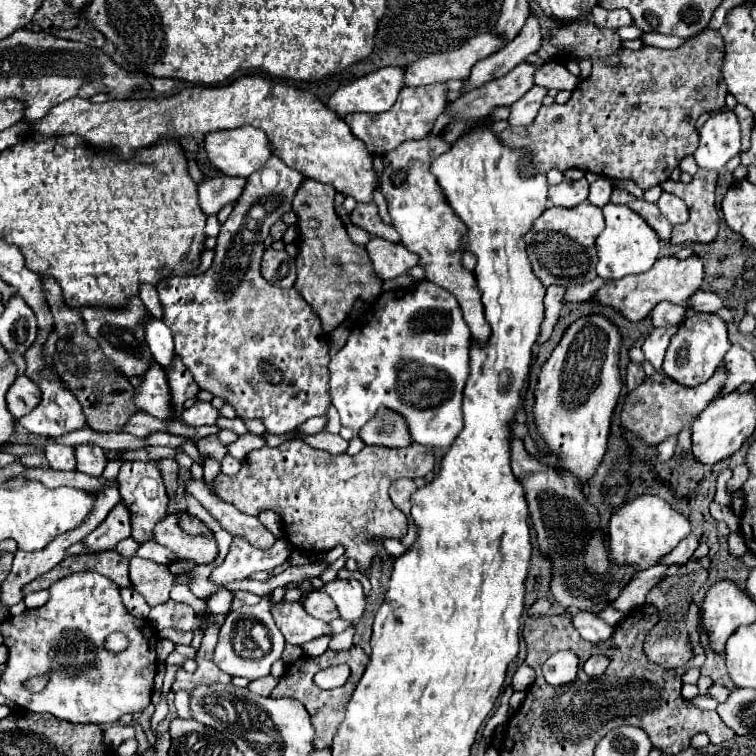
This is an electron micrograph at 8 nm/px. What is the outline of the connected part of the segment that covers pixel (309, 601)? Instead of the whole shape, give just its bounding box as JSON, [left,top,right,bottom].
[301,590,339,622]

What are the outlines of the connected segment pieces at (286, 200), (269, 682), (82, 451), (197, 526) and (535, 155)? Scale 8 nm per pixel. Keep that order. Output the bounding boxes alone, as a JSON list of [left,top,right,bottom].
[[157,156,331,434],[247,676,281,696],[75,446,107,476],[179,512,213,536],[497,28,727,190]]

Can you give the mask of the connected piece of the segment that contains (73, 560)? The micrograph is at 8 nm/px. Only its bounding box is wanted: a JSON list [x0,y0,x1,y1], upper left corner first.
[23,550,131,592]

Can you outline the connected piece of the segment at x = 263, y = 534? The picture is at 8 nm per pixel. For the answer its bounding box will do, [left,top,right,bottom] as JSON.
[187,480,277,548]

